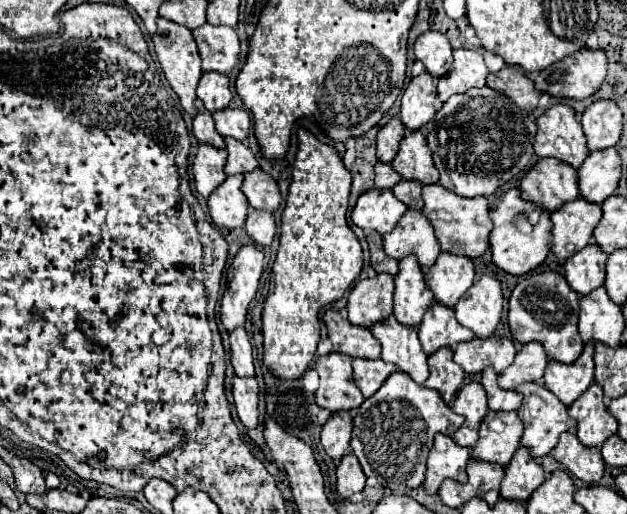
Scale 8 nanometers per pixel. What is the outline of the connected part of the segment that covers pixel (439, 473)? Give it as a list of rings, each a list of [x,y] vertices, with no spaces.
[[[436,434],[434,446],[426,462],[426,480],[424,486],[430,494],[436,494],[444,478],[466,482],[466,460],[470,450],[458,446],[450,436]]]

